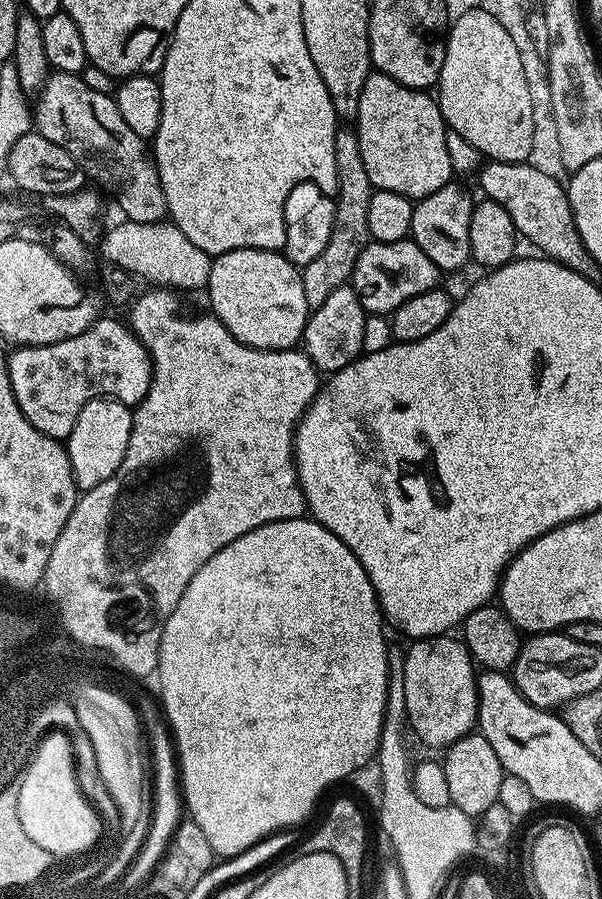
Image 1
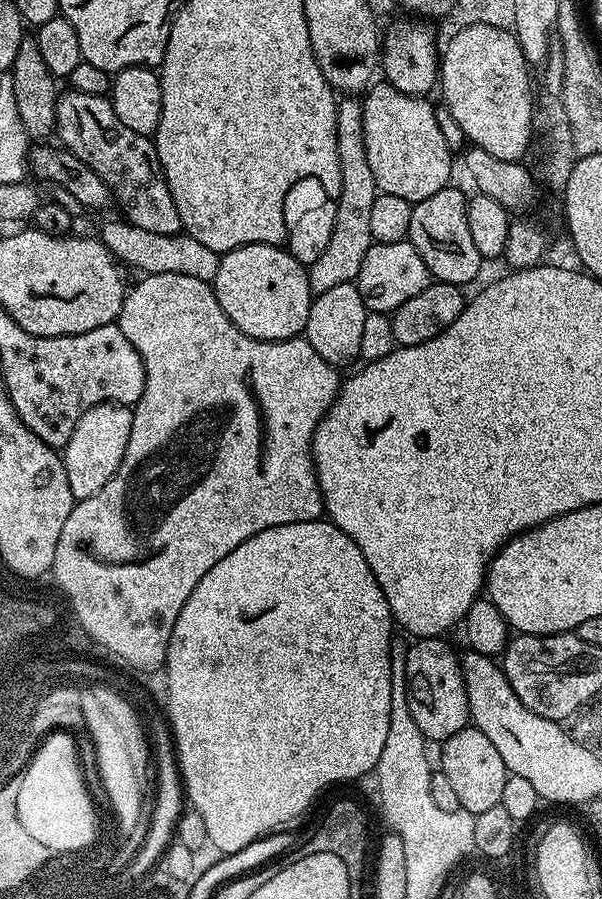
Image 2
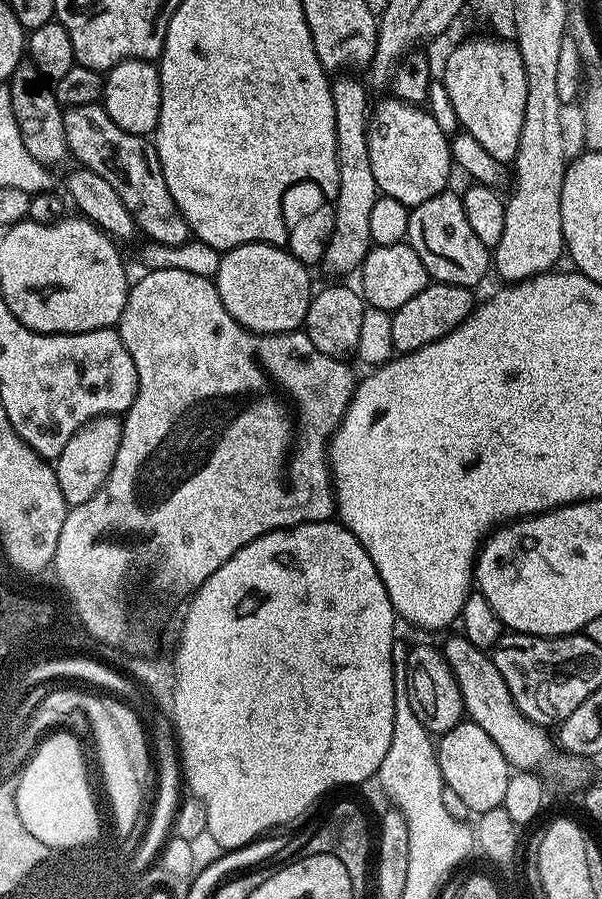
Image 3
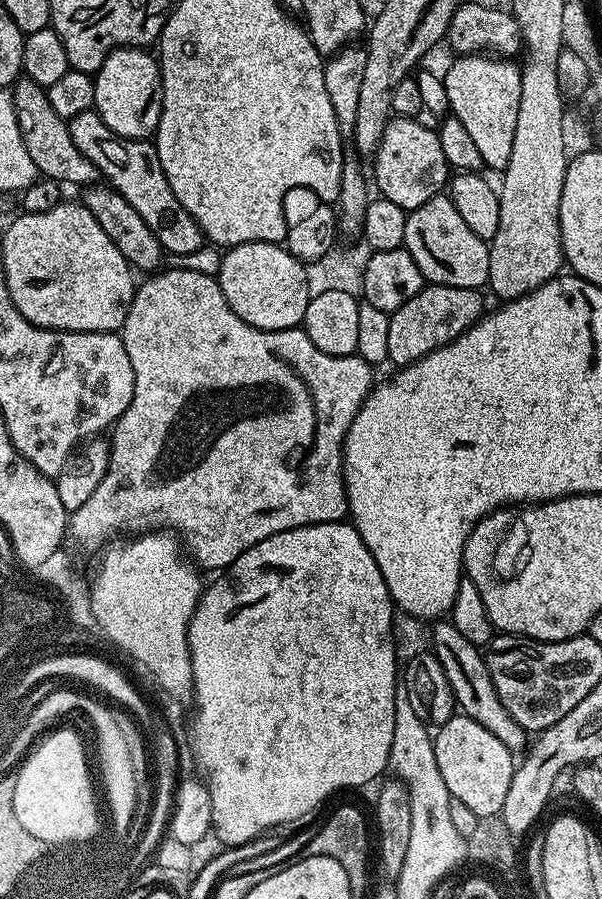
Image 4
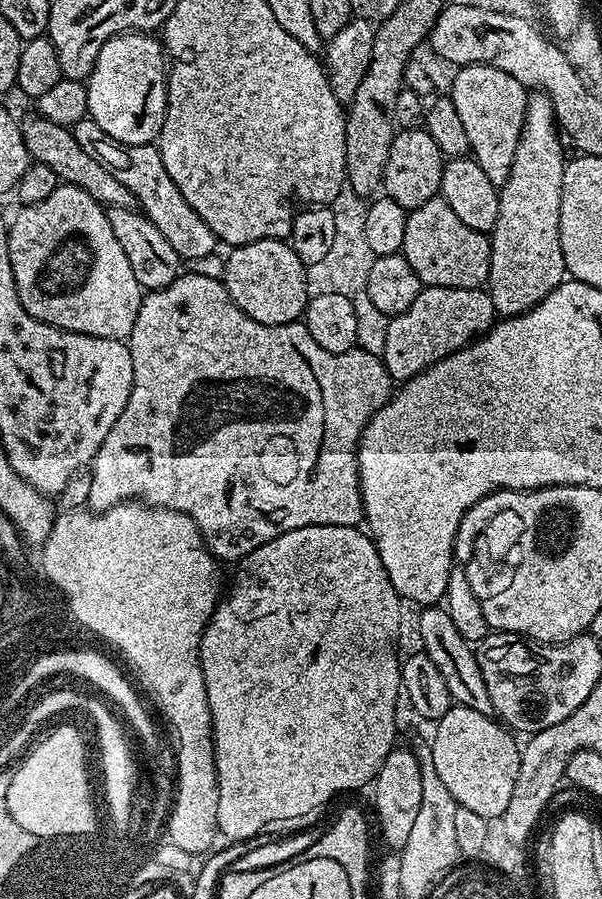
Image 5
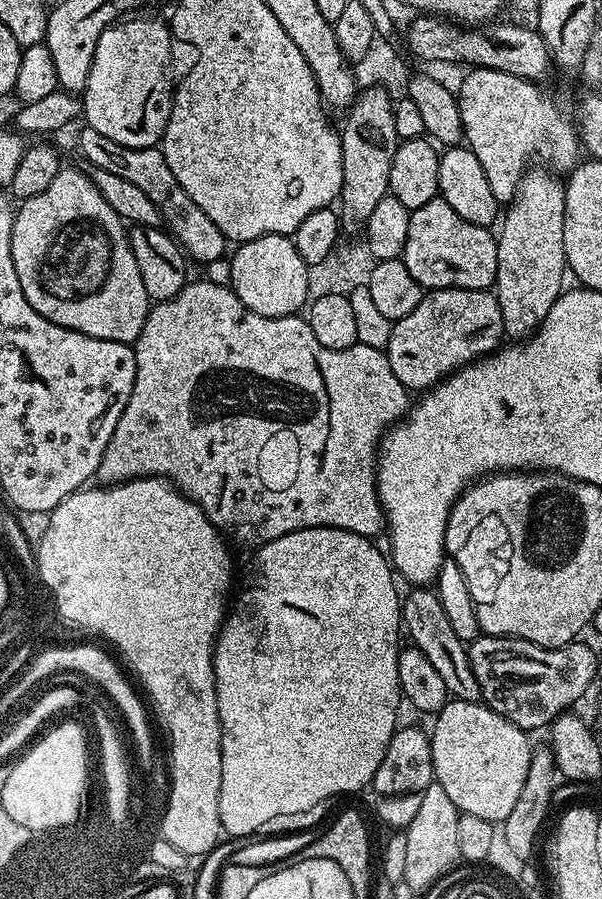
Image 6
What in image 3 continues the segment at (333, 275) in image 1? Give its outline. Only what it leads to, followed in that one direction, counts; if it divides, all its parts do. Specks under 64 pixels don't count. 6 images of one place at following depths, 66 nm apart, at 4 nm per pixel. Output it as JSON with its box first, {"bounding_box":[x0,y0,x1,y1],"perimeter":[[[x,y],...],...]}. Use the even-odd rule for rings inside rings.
{"bounding_box":[327,76,379,267],"perimeter":[[[350,76],[336,77],[331,81],[331,97],[334,101],[335,152],[338,154],[339,190],[333,201],[334,230],[327,246],[329,261],[334,265],[350,267],[359,256],[366,256],[372,247],[370,213],[379,189],[370,169],[368,135],[368,98],[363,86]]]}

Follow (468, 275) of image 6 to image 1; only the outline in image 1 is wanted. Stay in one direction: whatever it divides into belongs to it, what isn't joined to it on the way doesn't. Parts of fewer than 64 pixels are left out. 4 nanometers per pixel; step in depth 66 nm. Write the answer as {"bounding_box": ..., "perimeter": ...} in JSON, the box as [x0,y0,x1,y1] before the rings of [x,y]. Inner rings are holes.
{"bounding_box":[411,182,474,274],"perimeter":[[[450,182],[442,186],[442,190],[434,190],[434,194],[423,196],[415,201],[412,209],[411,239],[434,262],[441,273],[448,274],[455,268],[460,268],[464,263],[472,260],[470,250],[470,214],[474,207],[474,199],[457,182]]]}

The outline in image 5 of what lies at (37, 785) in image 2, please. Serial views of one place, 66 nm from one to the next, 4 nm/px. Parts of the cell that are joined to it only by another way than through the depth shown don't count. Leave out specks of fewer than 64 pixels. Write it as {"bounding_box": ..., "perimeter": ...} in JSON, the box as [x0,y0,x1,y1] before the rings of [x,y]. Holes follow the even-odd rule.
{"bounding_box":[8,724,94,832],"perimeter":[[[64,724],[61,728],[54,729],[32,753],[30,752],[15,765],[11,773],[16,784],[10,784],[12,792],[8,792],[8,804],[12,804],[16,820],[20,820],[24,828],[32,828],[32,832],[84,832],[84,828],[92,825],[88,800],[94,792],[92,788],[88,788],[88,764],[84,761],[84,740],[80,737],[79,730]]]}

